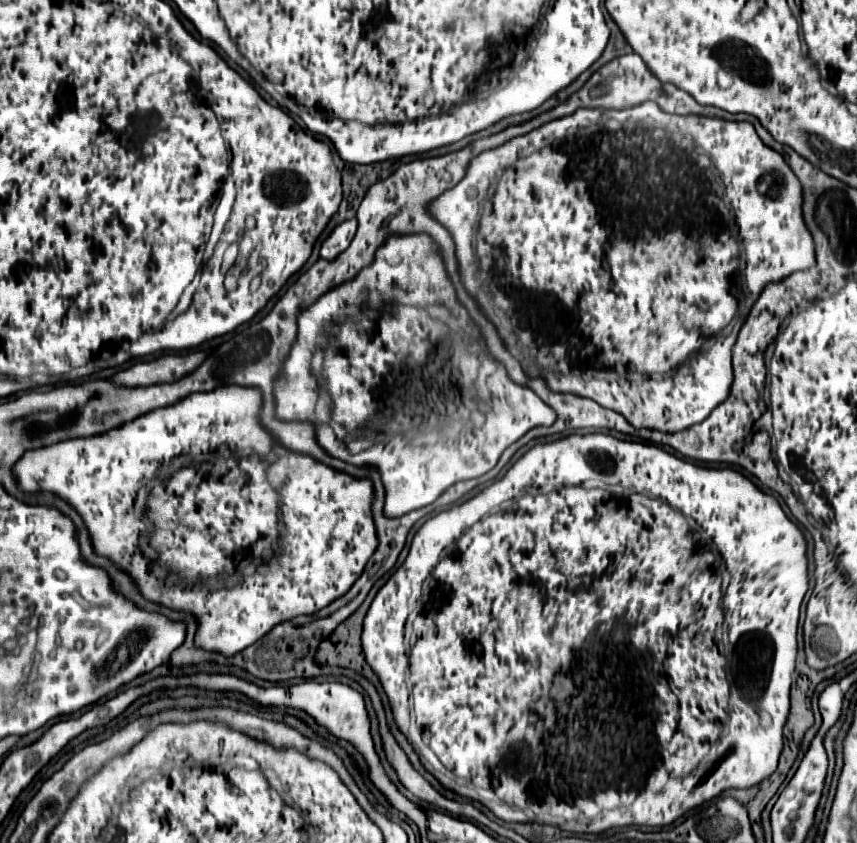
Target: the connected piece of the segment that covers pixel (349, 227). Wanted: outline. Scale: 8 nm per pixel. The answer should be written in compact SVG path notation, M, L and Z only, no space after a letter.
M356 218L338 224L338 226L334 228L334 232L324 240L324 244L322 244L322 248L320 248L320 256L332 262L334 256L342 254L342 250L346 250L346 246L350 246L350 242L352 242L357 228L358 222Z

